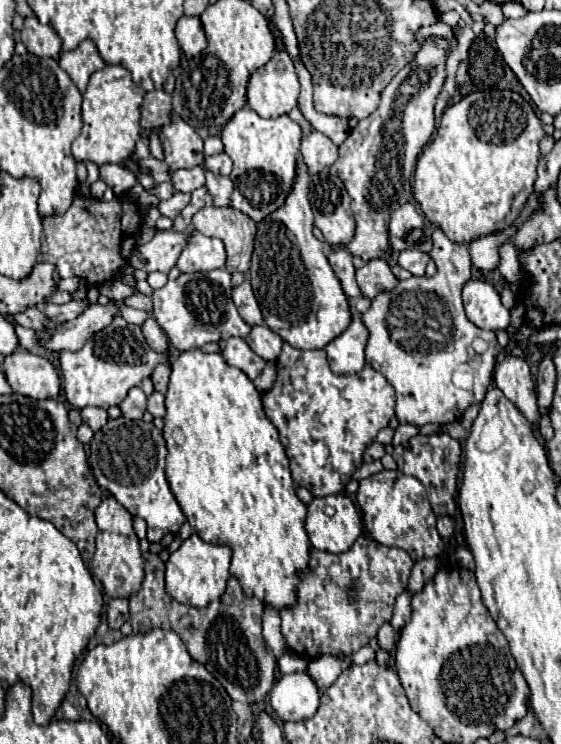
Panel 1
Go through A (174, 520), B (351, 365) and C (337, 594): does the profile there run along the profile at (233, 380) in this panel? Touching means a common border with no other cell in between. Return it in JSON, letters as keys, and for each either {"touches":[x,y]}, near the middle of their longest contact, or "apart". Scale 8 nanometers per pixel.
{"A":{"touches":[166,478]},"B":"apart","C":{"touches":[298,581]}}

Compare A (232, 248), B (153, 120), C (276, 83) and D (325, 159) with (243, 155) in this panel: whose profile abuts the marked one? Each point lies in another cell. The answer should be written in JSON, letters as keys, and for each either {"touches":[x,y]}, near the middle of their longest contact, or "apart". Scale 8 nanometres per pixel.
{"A":{"touches":[243,212]},"B":"apart","C":{"touches":[261,115]},"D":{"touches":[299,147]}}

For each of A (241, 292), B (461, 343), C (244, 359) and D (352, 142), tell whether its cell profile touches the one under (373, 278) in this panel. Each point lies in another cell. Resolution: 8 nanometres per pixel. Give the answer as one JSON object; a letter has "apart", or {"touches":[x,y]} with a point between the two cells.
{"A":"apart","B":{"touches":[385,291]},"C":"apart","D":{"touches":[375,258]}}

